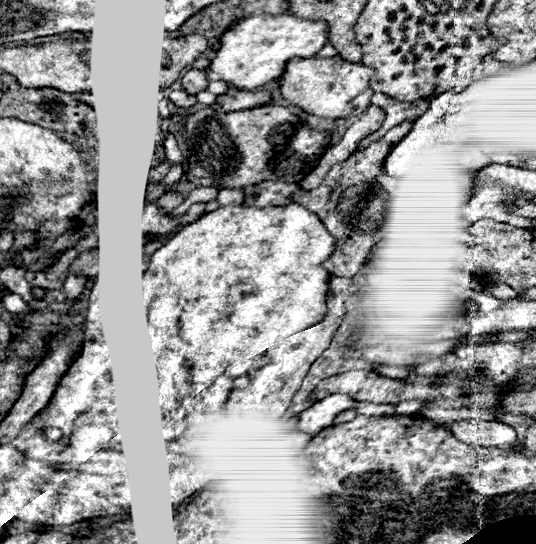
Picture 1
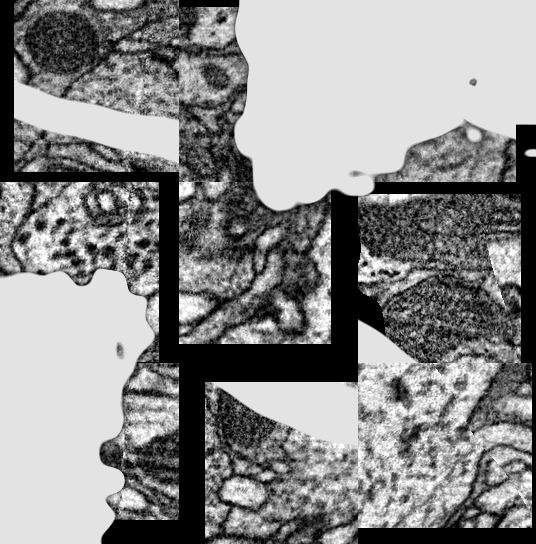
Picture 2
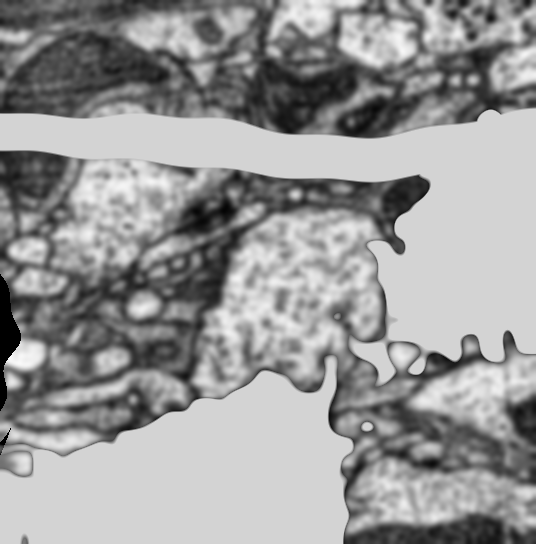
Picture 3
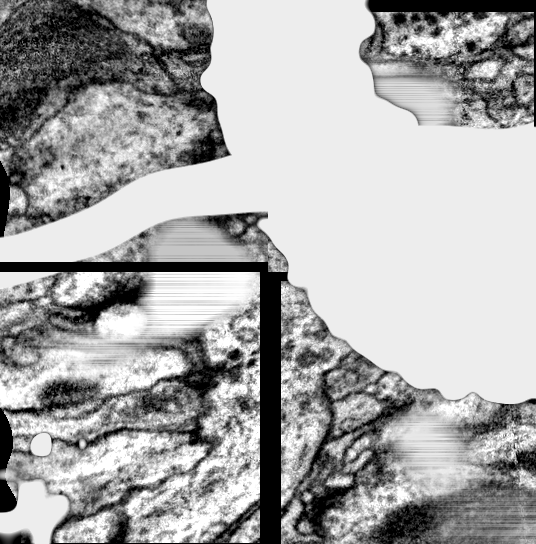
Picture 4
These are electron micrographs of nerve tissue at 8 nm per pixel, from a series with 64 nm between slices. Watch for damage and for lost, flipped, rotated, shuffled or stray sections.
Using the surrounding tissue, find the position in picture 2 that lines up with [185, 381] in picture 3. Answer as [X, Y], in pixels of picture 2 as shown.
[313, 258]

